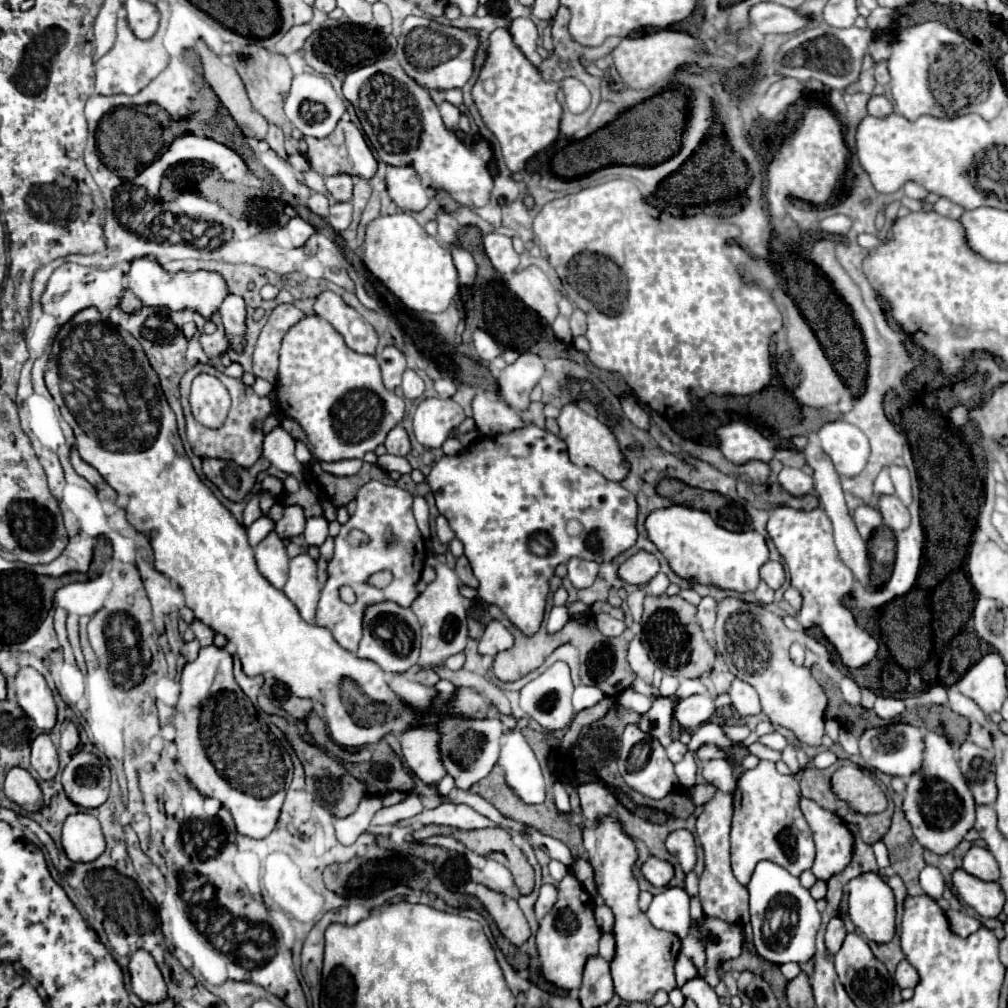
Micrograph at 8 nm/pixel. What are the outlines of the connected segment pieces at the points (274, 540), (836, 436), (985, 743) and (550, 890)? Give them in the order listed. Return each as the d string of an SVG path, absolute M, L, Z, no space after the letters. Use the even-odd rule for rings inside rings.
M276 531L268 533L268 537L264 541L260 541L260 545L256 547L256 561L258 561L260 573L276 589L282 589L286 575L288 575L288 555L286 555L286 547Z
M838 419L824 423L816 435L840 475L854 477L864 469L870 455L870 445L858 427Z
M972 723L972 725L970 725L968 741L976 743L976 745L980 745L980 747L984 747L984 749L992 749L992 739L990 739L990 733L988 733L984 727L980 727L978 723Z
M542 885L540 887L540 895L538 895L538 901L536 901L536 907L534 907L534 911L536 911L536 919L542 919L550 909L552 909L552 905L556 903L556 887L554 885Z

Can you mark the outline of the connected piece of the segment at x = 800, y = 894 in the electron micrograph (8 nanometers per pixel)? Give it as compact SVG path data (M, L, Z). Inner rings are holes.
M760 861L748 883L748 891L750 891L750 915L752 915L750 923L754 929L754 947L756 947L758 955L776 965L788 963L788 961L794 961L794 963L810 961L814 955L814 941L816 941L816 933L820 927L820 913L816 909L816 901L812 899L810 891L800 885L800 879L792 877L786 869L782 869L780 865L772 863L772 861ZM774 901L784 903L784 921L782 921L780 929L776 931L778 947L772 949L764 939L762 925L764 925L766 913L770 909L770 903L774 903Z

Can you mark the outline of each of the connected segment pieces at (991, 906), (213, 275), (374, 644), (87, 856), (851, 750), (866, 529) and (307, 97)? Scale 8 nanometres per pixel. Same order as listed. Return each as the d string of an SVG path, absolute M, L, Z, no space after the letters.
M964 869L954 871L954 887L958 891L958 897L972 909L976 909L978 915L996 919L1006 903L1006 895L998 883L980 881L972 875L968 875Z
M136 259L132 261L132 267L130 267L130 273L128 273L128 281L130 281L130 291L146 305L146 307L168 307L172 311L184 311L184 309L192 309L196 313L200 313L202 317L212 317L224 297L230 293L228 291L228 285L226 285L226 279L216 273L216 271L176 271L170 279L166 277L168 271L152 261L152 259Z
M380 603L366 609L364 635L358 647L358 657L370 659L386 673L404 673L418 663L420 655L420 623L412 609L404 609L396 603Z
M74 813L64 821L62 847L70 861L96 861L106 849L102 827L90 813Z
M840 731L840 737L838 737L838 743L840 743L840 747L848 753L848 755L858 755L860 753L860 747L858 747L858 739L852 735L852 733L848 733L848 731Z
M870 505L858 507L858 509L852 513L852 517L854 517L856 527L858 527L858 531L860 531L860 535L862 535L864 539L868 539L874 529L878 529L878 527L884 525L882 513L880 513L876 507L870 507Z
M302 73L298 77L294 77L292 81L292 89L286 97L286 105L284 105L286 117L290 119L290 123L304 135L304 137L326 137L336 129L336 123L340 121L342 113L346 111L342 97L338 97L338 93L334 91L332 83L318 75L318 73Z

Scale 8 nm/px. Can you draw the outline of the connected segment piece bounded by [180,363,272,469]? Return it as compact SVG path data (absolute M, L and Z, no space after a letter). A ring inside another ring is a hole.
M194 365L190 367L182 381L180 381L180 395L182 395L182 409L184 409L184 417L186 417L186 439L194 451L194 455L198 455L200 459L226 459L226 461L234 461L238 463L240 467L248 469L252 467L260 457L262 457L262 441L264 441L264 433L262 433L262 425L264 421L268 419L268 415L272 413L272 405L270 405L270 399L268 397L258 397L252 387L246 387L240 379L232 379L232 377L226 377L224 373L220 373L218 369L214 369L212 365ZM200 373L208 373L208 375L214 375L218 377L226 389L230 391L230 397L232 397L232 407L230 407L230 413L224 421L224 425L220 429L208 429L204 427L202 423L198 423L190 411L190 403L188 403L188 393L190 393L190 383L196 375Z

